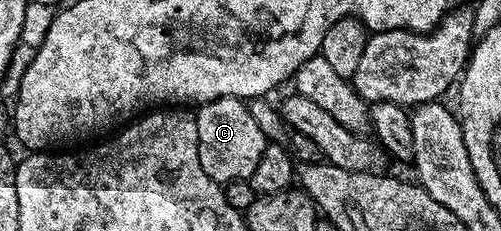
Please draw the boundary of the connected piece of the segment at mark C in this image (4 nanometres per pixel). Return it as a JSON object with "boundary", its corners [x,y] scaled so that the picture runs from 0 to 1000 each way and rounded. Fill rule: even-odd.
{"boundary":[[[429,429],[403,450],[387,485],[397,615],[401,732],[427,792],[451,801],[471,775],[499,779],[501,753],[525,693],[525,649],[533,641],[535,597],[505,524],[491,442],[481,429]]]}

